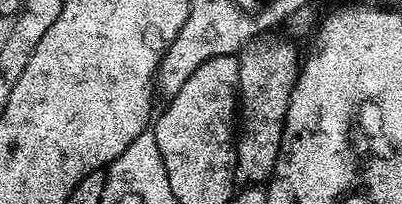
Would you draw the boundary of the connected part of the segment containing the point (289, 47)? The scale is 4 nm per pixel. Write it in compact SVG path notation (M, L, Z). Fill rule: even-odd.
M276 34L253 39L239 53L238 116L242 123L239 125L236 140L236 163L239 171L243 175L245 172L252 182L267 181L278 162L286 110L290 106L290 94L296 85L302 63L301 53L296 53L297 45L291 39L272 35Z

